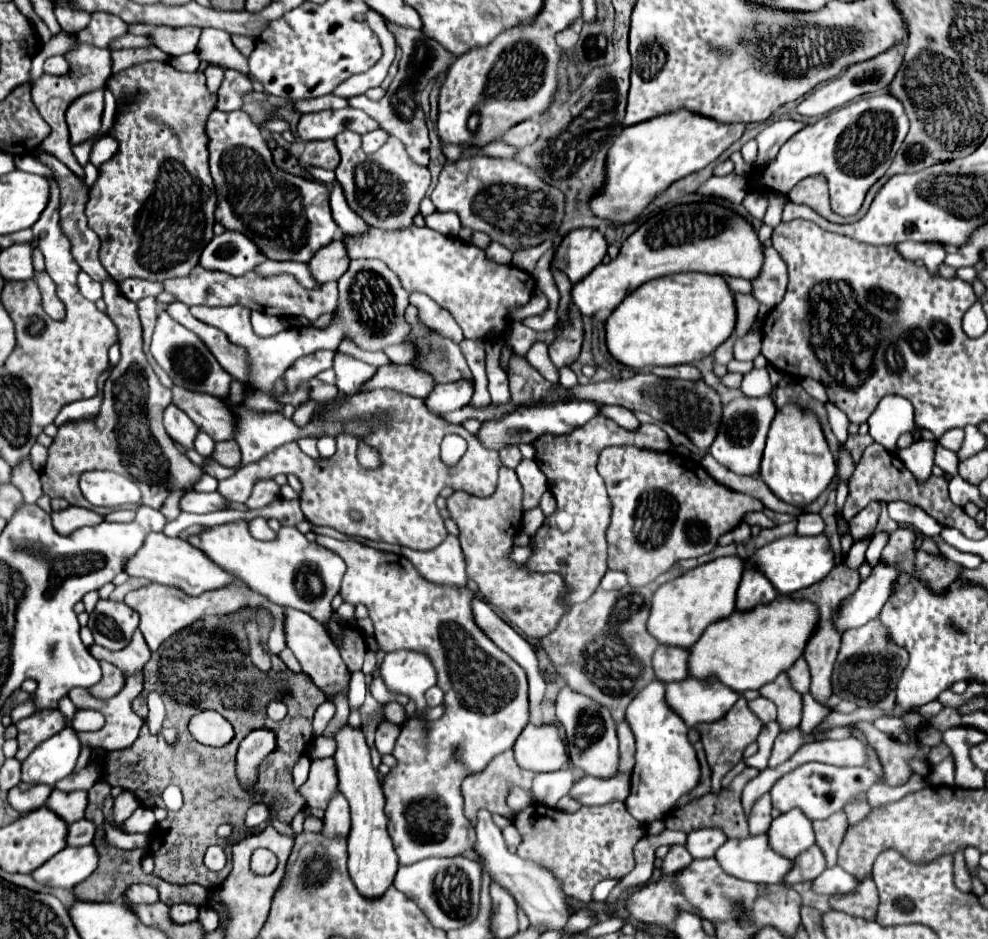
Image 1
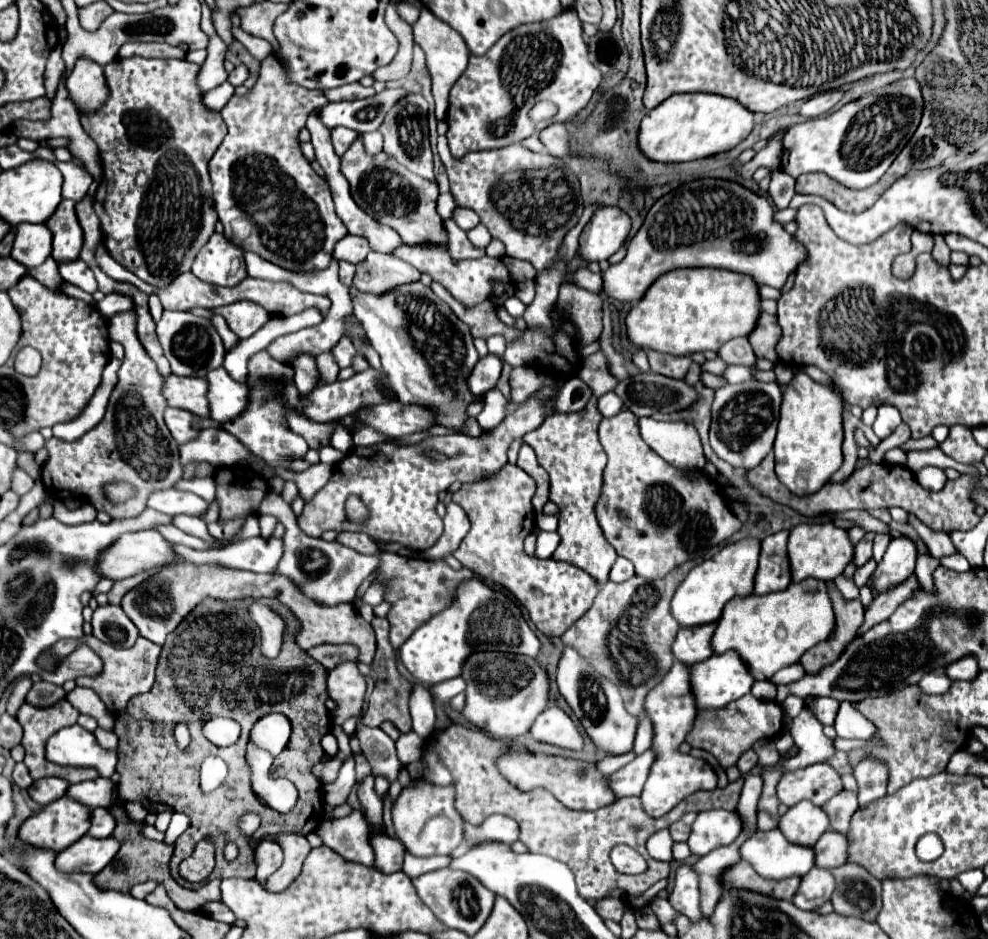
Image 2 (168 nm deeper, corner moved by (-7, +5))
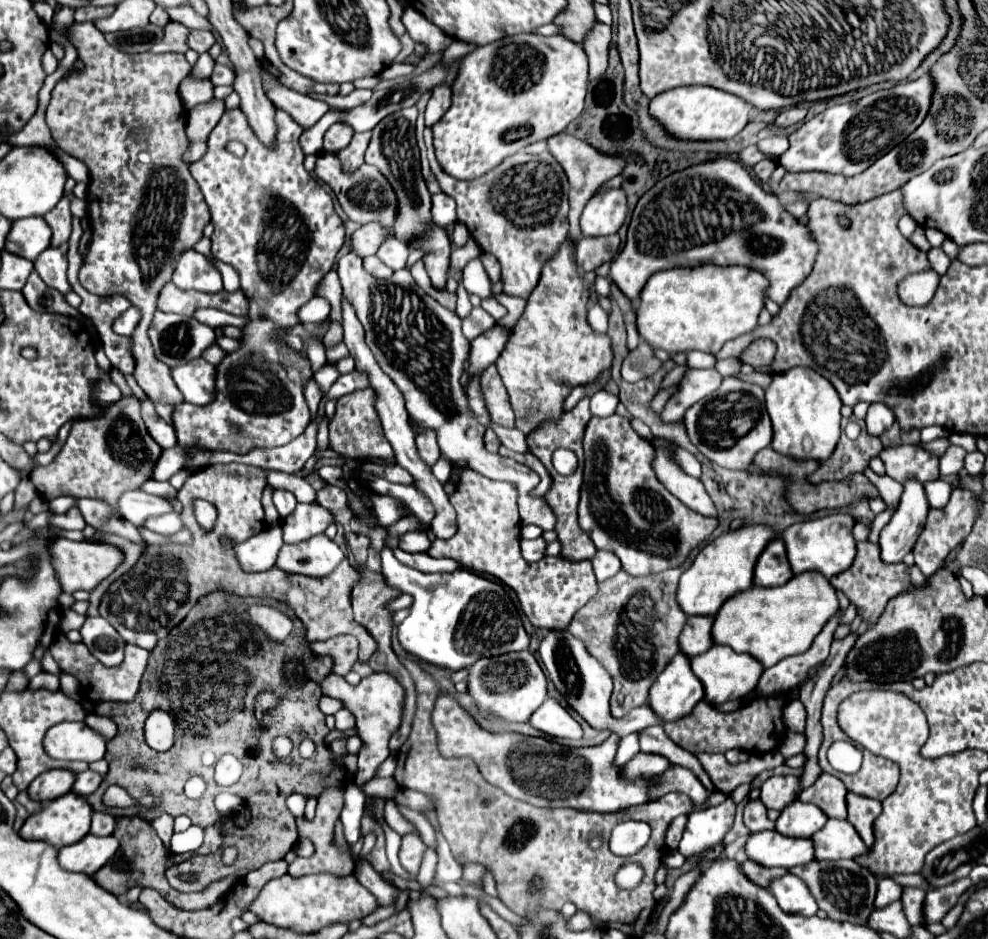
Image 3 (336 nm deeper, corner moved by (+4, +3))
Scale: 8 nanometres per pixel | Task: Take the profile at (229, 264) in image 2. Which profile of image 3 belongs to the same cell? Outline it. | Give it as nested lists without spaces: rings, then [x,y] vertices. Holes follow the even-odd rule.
[[[188,249],[180,255],[178,265],[172,275],[172,283],[178,285],[182,291],[204,291],[204,293],[218,293],[222,291],[222,277],[220,271],[214,269],[204,255]]]

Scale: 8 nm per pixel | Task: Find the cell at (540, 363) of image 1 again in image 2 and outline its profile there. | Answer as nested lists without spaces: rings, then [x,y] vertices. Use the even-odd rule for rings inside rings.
[[[441,135],[437,149],[449,175],[451,195],[457,199],[459,207],[473,209],[489,233],[503,241],[509,257],[531,261],[537,269],[537,295],[523,315],[527,329],[553,329],[551,309],[555,307],[557,291],[567,267],[559,263],[551,271],[545,269],[553,263],[565,233],[575,227],[583,213],[579,179],[563,159],[547,153],[533,153],[519,143],[497,151],[477,151],[473,155],[453,159],[447,139]]]

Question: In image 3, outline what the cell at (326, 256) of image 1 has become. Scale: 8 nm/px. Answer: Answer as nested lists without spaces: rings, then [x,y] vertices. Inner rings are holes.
[[[366,223],[362,225],[354,235],[352,235],[352,249],[360,255],[360,257],[368,257],[368,255],[374,255],[382,241],[390,239],[392,231],[386,229],[384,225],[378,225],[378,223]]]

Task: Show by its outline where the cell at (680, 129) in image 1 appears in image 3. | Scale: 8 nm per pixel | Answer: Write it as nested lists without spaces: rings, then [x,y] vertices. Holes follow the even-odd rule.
[[[688,85],[682,89],[668,89],[650,101],[650,115],[656,117],[668,133],[680,139],[732,139],[750,121],[754,107],[732,93],[708,85]]]

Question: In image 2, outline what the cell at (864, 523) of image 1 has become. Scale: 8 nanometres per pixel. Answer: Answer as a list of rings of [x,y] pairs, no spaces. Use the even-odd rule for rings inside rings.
[[[865,533],[865,537],[855,545],[855,565],[857,567],[861,567],[871,557],[873,537],[875,537],[875,533]]]

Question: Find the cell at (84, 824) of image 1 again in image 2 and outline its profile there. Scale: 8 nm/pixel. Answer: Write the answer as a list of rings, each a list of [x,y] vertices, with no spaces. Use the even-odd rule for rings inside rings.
[[[105,807],[91,809],[91,827],[89,827],[91,837],[105,839],[113,833],[113,829],[115,829],[115,819],[109,813],[109,809],[105,809]]]

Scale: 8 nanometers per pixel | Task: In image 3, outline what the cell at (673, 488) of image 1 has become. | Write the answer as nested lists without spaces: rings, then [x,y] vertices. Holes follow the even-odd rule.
[[[616,413],[610,415],[610,417],[604,417],[604,419],[592,417],[592,419],[588,421],[586,435],[584,435],[584,457],[586,457],[586,459],[584,459],[584,483],[582,483],[582,497],[580,497],[580,505],[578,505],[578,523],[580,523],[580,527],[590,535],[590,539],[594,541],[594,545],[596,545],[598,549],[608,549],[608,551],[612,551],[614,555],[618,555],[618,559],[622,561],[622,569],[624,569],[624,571],[628,571],[628,573],[632,573],[632,575],[650,575],[650,573],[662,573],[662,571],[666,571],[666,569],[678,567],[678,565],[682,565],[682,563],[686,561],[688,553],[690,553],[694,547],[698,547],[702,541],[706,541],[706,539],[712,535],[712,531],[716,529],[718,521],[716,521],[714,517],[706,517],[706,515],[700,515],[700,513],[688,509],[680,499],[676,499],[676,497],[656,479],[654,467],[652,467],[654,447],[652,447],[650,441],[642,439],[642,437],[632,429],[630,419],[626,419],[626,417],[622,417],[622,415],[616,415]]]

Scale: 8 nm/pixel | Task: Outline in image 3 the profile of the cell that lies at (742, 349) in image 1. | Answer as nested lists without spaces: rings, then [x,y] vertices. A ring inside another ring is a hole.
[[[688,351],[686,353],[686,367],[688,369],[706,369],[706,367],[714,367],[716,357],[710,353],[702,353],[702,351]]]

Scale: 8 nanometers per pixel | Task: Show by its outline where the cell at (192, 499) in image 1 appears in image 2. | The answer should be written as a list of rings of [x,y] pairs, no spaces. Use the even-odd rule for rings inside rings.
[[[165,489],[165,491],[157,491],[149,497],[147,507],[167,513],[167,515],[203,515],[209,507],[209,503],[189,491],[181,491],[181,489]]]

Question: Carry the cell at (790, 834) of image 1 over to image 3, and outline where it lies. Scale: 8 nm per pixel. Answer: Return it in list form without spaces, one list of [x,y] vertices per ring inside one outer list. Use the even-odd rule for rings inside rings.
[[[792,801],[782,809],[776,821],[776,831],[786,837],[812,837],[826,825],[826,821],[826,813],[822,813],[822,809],[818,809],[816,805]]]

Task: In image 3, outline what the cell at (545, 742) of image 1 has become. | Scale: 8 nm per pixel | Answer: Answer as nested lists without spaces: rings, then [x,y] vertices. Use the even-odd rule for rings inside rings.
[[[546,699],[542,707],[530,717],[530,723],[552,735],[552,737],[566,737],[566,739],[582,739],[582,727],[580,723],[556,701],[556,699]]]

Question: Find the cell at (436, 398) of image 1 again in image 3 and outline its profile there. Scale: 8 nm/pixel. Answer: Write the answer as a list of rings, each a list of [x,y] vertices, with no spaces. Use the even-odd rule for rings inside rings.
[[[494,325],[492,329],[488,329],[486,333],[478,335],[472,341],[472,347],[470,347],[470,377],[478,375],[482,369],[486,369],[488,365],[492,365],[498,359],[498,355],[502,353],[502,347],[506,345],[510,333],[512,333],[512,329]]]

